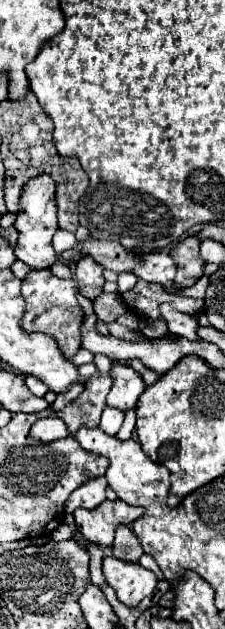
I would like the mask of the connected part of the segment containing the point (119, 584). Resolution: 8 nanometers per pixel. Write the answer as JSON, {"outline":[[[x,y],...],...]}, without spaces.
{"outline":[[[115,556],[103,558],[103,576],[107,584],[117,592],[117,598],[129,608],[139,606],[139,602],[157,586],[157,578],[151,570],[139,564],[123,562]]]}

